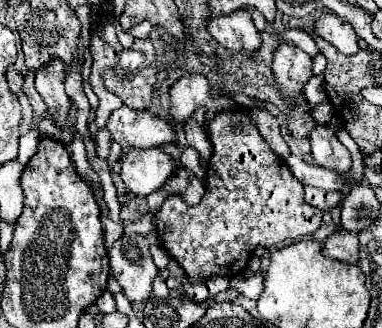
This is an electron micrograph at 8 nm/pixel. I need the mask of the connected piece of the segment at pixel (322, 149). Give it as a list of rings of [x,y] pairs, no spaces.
[[[332,115],[332,121],[328,125],[316,125],[310,143],[312,143],[312,157],[316,165],[334,169],[338,173],[346,173],[350,169],[350,153],[348,149],[336,139],[334,131],[340,127],[338,117]]]

